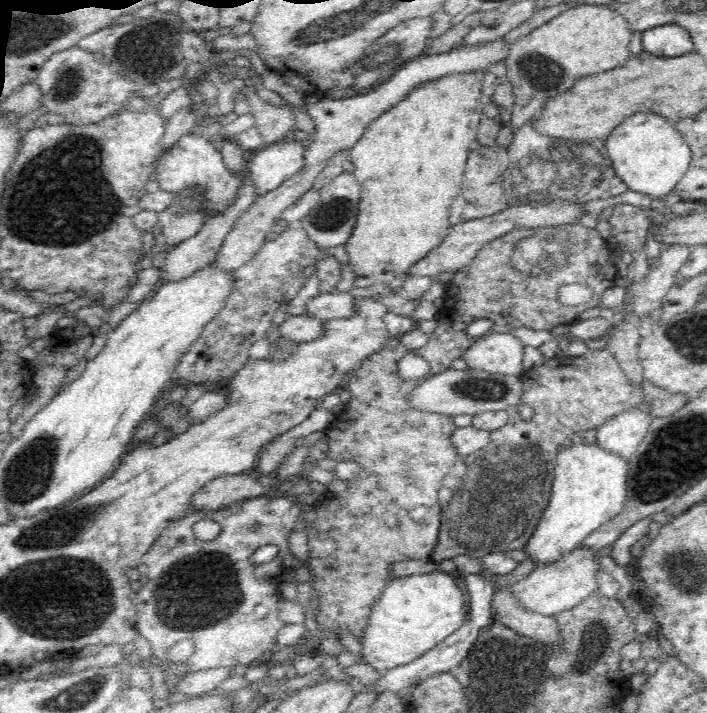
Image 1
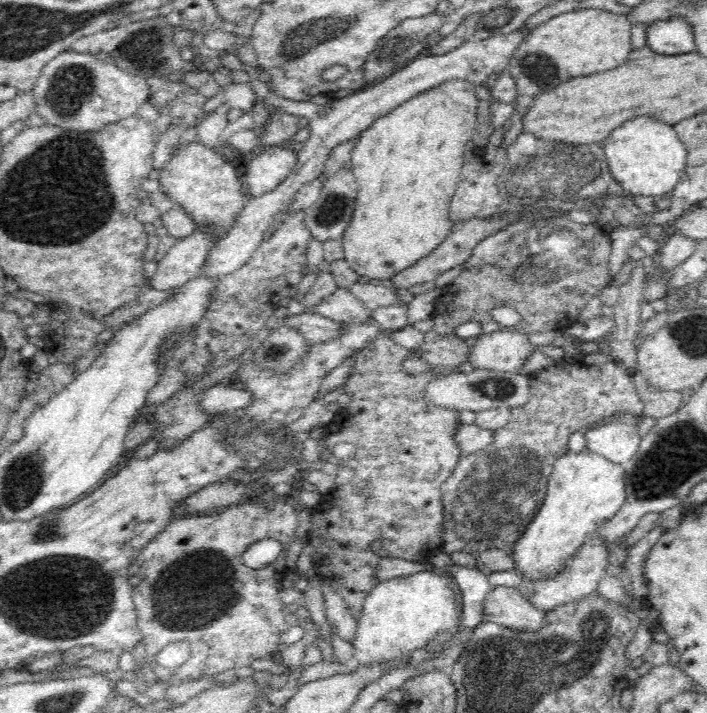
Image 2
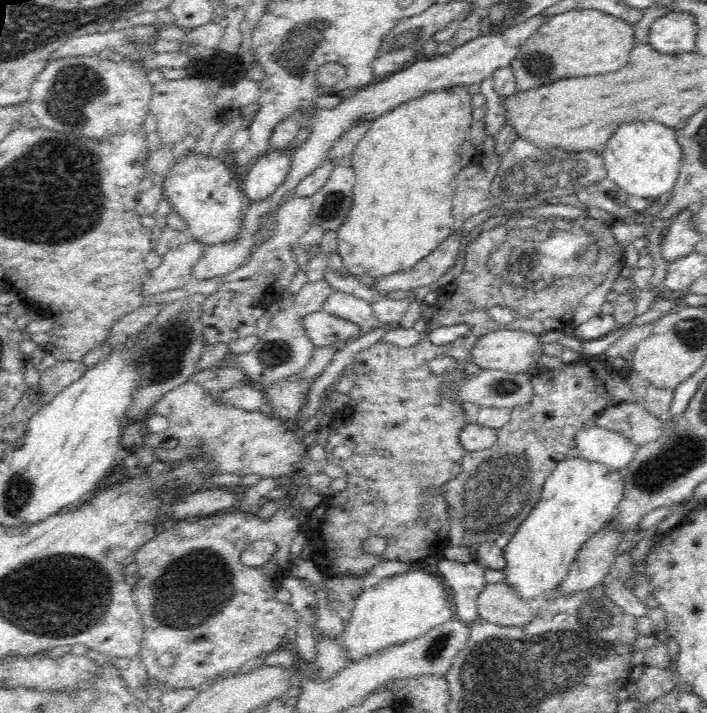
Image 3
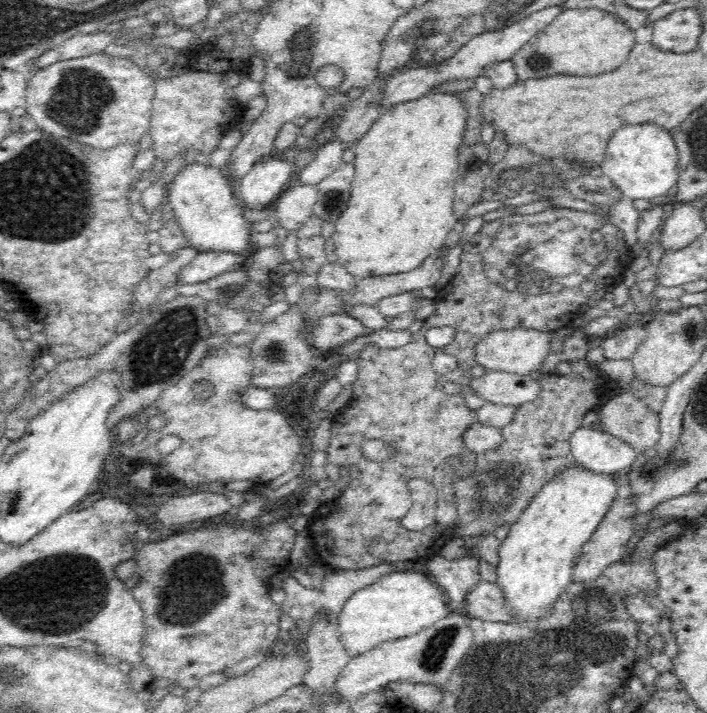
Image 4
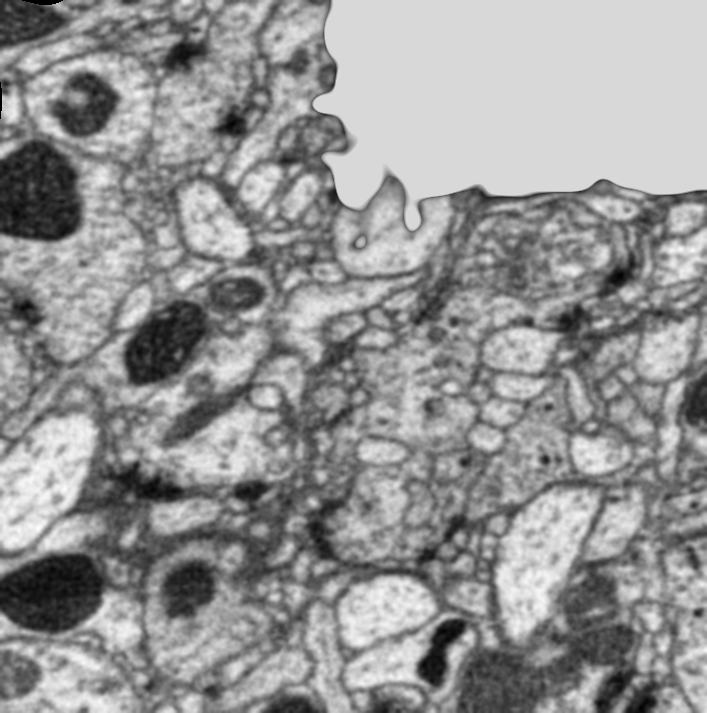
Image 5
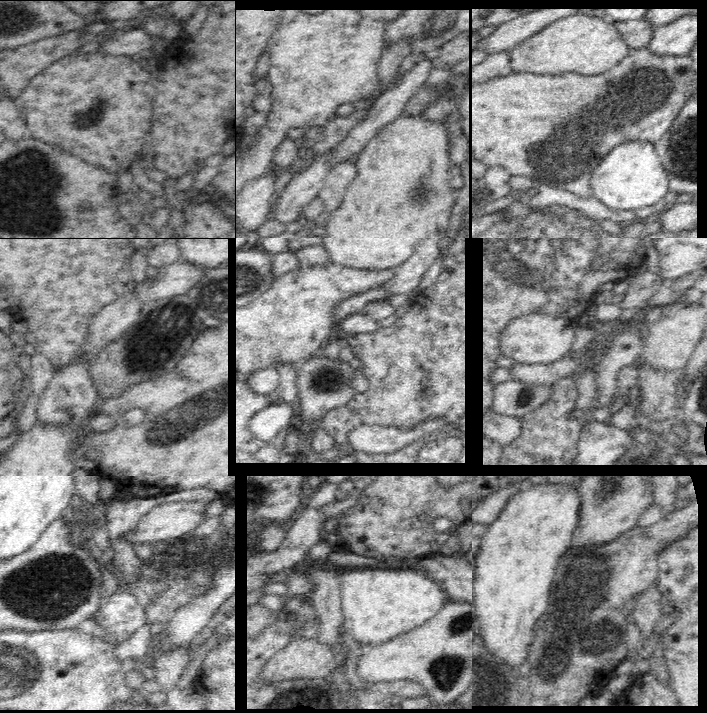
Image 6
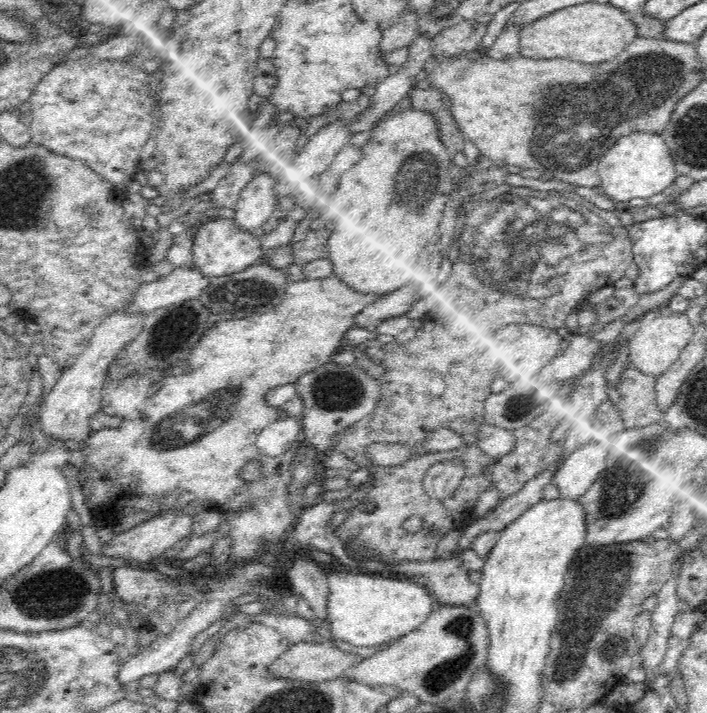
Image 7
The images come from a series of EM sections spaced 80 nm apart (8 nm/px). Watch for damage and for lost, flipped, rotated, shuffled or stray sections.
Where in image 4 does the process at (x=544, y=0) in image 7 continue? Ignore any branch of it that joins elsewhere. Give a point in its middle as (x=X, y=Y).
(x=470, y=61)

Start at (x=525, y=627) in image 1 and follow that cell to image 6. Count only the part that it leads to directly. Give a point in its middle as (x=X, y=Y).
(x=464, y=583)

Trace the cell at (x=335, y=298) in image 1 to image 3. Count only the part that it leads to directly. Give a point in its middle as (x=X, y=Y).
(x=340, y=304)

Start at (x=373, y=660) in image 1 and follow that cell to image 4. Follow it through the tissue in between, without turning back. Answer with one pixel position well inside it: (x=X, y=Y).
(x=402, y=604)

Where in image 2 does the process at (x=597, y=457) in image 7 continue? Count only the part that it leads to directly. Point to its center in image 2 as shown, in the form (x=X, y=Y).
(x=618, y=442)

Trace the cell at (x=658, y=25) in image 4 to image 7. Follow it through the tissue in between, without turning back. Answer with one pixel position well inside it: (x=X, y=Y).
(x=689, y=27)

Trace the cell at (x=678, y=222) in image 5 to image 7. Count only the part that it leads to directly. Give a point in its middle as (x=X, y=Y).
(x=702, y=193)

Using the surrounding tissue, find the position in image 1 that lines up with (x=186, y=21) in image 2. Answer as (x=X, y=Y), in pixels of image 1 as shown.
(x=186, y=21)

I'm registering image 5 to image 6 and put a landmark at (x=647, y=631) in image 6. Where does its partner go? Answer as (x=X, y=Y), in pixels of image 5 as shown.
(x=656, y=639)

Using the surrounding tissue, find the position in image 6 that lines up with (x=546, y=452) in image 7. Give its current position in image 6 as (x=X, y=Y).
(x=554, y=438)

